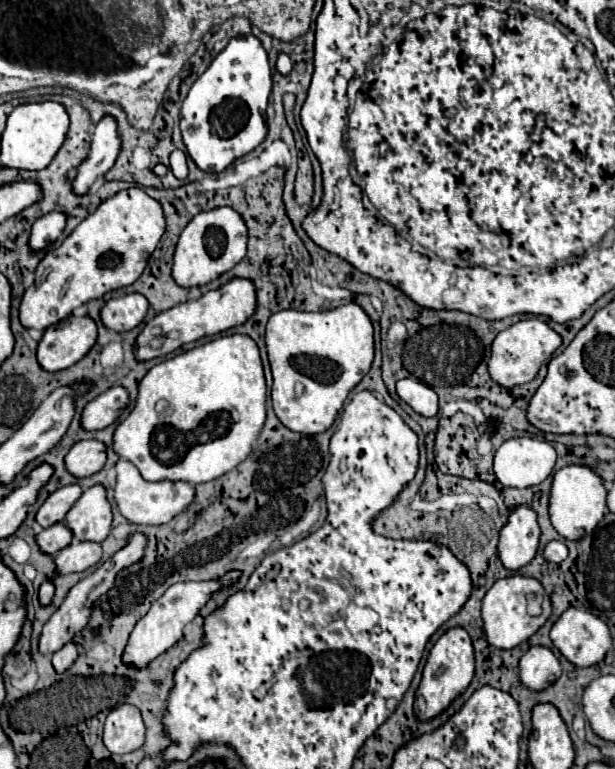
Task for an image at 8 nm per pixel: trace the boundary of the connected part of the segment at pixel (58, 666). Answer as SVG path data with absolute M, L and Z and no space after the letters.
M68 642L64 648L60 648L54 656L52 656L52 666L56 672L66 672L72 662L76 660L78 652L76 652L76 644L74 642Z

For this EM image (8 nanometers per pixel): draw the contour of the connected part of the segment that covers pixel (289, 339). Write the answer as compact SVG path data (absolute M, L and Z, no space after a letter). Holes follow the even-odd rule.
M356 302L326 312L280 310L272 314L266 324L266 348L268 348L268 360L274 376L270 398L278 420L292 432L320 434L334 424L352 388L368 374L374 360L374 328L368 314ZM332 364L338 364L340 372L328 372Z

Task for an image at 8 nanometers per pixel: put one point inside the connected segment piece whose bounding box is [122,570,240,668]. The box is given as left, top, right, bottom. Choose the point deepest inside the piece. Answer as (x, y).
(161, 628)

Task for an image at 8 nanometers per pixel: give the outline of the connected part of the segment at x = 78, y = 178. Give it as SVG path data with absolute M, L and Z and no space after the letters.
M104 116L94 126L88 158L84 162L80 162L80 166L76 168L76 176L70 182L72 192L76 196L88 194L90 186L112 168L114 160L118 158L118 152L120 152L120 138L118 138L114 118Z

